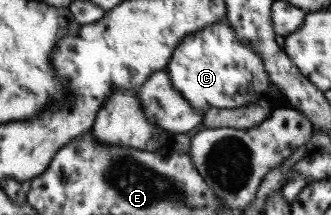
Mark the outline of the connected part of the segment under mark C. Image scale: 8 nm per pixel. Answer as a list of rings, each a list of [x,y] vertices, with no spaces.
[[[222,18],[197,32],[184,36],[173,49],[166,65],[171,86],[195,109],[239,108],[266,96],[267,75],[260,56],[240,43],[236,32]]]

